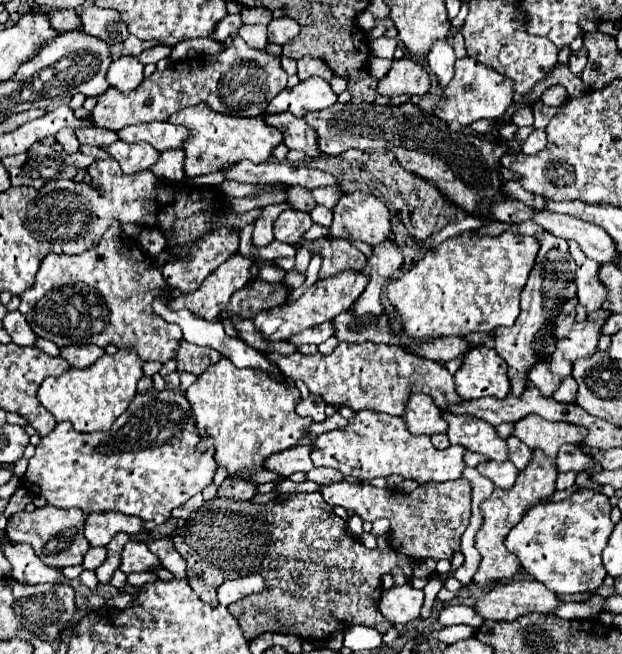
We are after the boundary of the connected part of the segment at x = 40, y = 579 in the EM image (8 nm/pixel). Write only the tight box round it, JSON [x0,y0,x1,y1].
[1,539,65,583]

